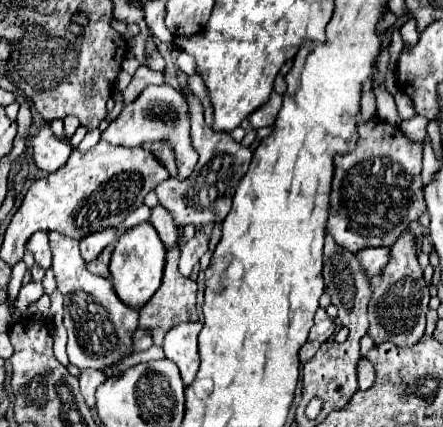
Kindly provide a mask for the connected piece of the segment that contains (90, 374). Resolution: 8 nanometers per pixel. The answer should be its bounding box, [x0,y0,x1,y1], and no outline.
[80,369,106,409]

